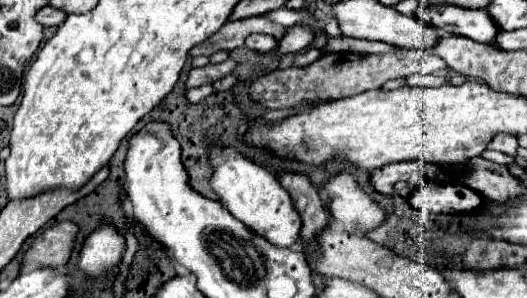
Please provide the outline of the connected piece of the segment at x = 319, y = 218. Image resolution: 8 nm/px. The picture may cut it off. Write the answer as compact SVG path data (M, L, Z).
M277 172L277 178L281 186L291 194L293 206L297 214L301 216L303 228L301 228L301 238L309 242L313 234L323 230L327 226L327 210L319 198L317 188L311 184L307 174L301 172Z

